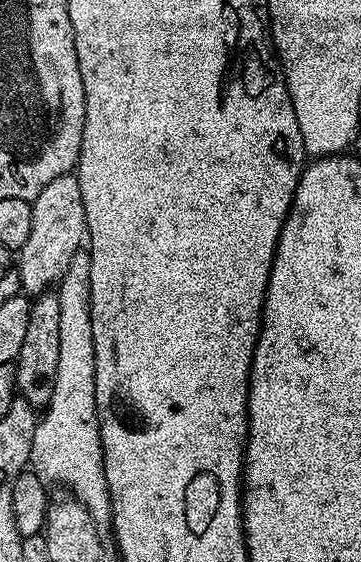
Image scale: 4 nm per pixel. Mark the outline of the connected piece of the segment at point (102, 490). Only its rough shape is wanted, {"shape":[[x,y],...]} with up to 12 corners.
{"shape":[[91,258],[59,298],[55,394],[28,467],[70,488],[98,529],[113,519],[95,402]]}

